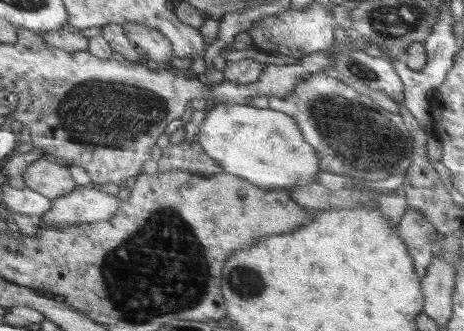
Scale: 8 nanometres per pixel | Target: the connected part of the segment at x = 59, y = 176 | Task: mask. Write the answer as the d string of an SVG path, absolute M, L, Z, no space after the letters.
M40 159L29 165L23 172L26 188L39 192L49 199L66 197L75 188L75 180L71 178L69 170L63 168L63 164L53 164L53 159Z

